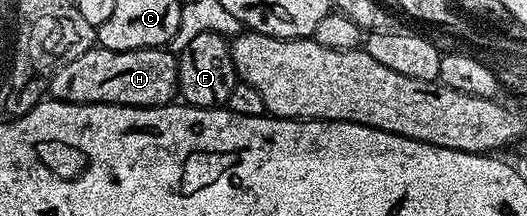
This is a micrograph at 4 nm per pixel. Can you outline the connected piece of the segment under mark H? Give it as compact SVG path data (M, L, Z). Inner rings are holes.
M93 48L78 60L70 60L50 78L50 94L58 102L106 102L118 106L163 106L173 101L177 93L176 60L177 55L171 49L157 48L154 50L106 50Z

